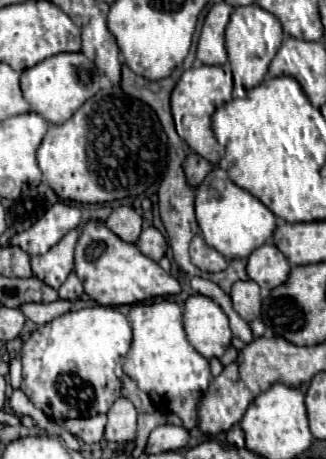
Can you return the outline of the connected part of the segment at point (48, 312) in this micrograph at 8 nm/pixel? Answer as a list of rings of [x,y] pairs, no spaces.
[[[57,300],[51,304],[25,304],[25,314],[35,324],[47,324],[49,320],[65,314],[67,310],[71,310],[69,300]]]

